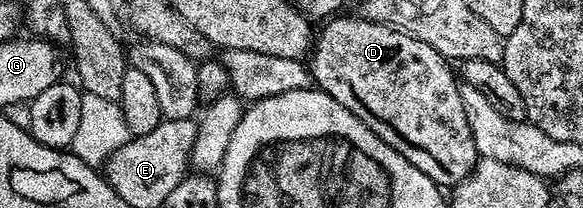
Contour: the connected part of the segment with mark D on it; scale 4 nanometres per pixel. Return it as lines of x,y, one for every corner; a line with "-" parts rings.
334,17
325,24
326,28
322,32
317,32
316,38
313,40
312,50
308,55
308,66
310,68
311,80
316,84
317,90
323,91
325,95
331,95
336,101
340,101
340,105
348,105
348,113
356,114
356,97
362,103
358,109
360,113
374,113
374,115
382,115
384,121
388,123
378,123
380,131
386,131
385,137
392,137
389,141
396,143
396,149
400,149
400,154
408,157
408,161
412,161
412,165
416,165
416,169
420,169
420,173
424,173
424,177
428,177
431,181
438,184
443,189
453,189
458,183
469,177
471,171
477,166
480,160
476,145
472,141
472,133
468,125
468,117
464,113
464,101
462,100
462,88
459,78
450,72
451,64
440,53
436,53
436,49
432,49
432,45
428,45
424,41
420,41
416,37
409,35
407,31
400,31
397,27
389,27
383,23
373,23
361,17
355,19
342,19
346,17

